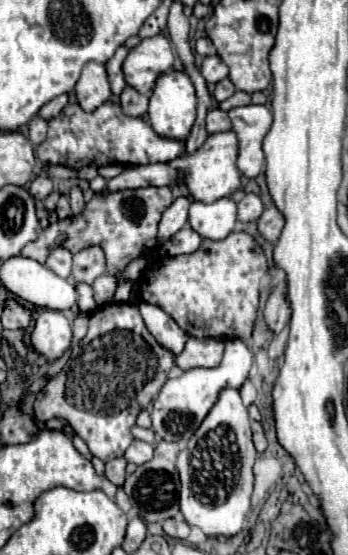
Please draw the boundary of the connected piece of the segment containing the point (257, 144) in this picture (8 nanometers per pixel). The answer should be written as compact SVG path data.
M238 106L228 112L232 120L232 130L240 142L238 170L246 178L256 178L264 168L262 140L272 124L272 114L266 106Z

